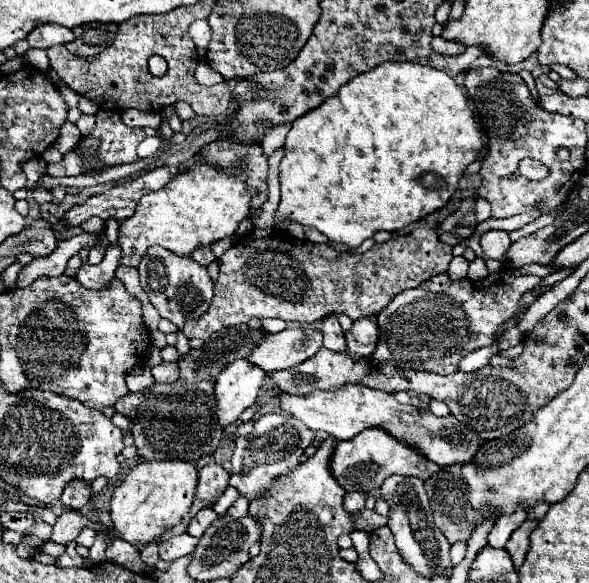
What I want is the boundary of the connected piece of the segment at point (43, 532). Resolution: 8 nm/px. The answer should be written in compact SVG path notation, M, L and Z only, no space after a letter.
M32 512L32 514L34 514L34 518L36 518L36 522L38 522L38 524L34 526L32 534L34 534L34 536L38 536L42 542L48 542L48 540L50 540L50 536L52 536L52 526L44 524L36 512Z

